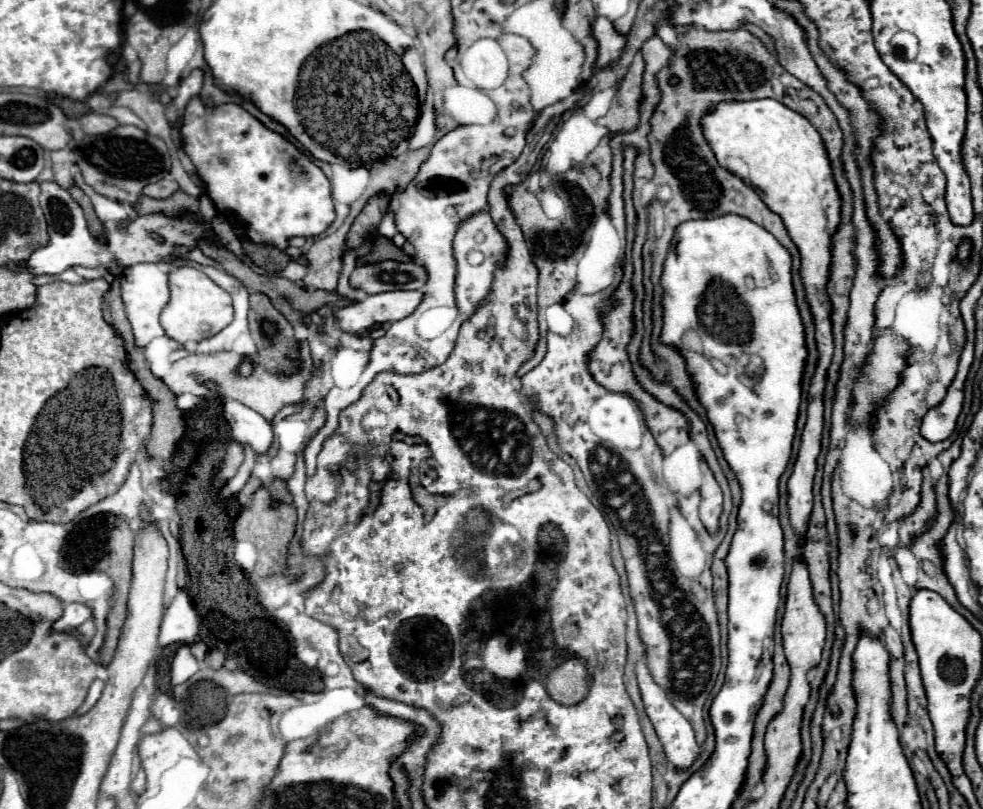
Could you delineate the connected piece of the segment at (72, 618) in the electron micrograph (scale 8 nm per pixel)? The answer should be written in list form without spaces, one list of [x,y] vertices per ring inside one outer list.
[[[69,603],[65,605],[65,613],[59,621],[55,621],[53,631],[67,631],[67,629],[75,629],[81,623],[85,623],[87,619],[93,617],[93,609],[89,605],[83,603]]]

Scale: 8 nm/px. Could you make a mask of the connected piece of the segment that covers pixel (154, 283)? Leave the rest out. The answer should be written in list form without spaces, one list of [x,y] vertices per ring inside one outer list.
[[[139,263],[133,267],[127,267],[121,271],[121,291],[123,291],[123,303],[127,319],[133,327],[135,343],[139,347],[145,347],[151,339],[165,335],[159,313],[169,303],[169,271],[165,271],[165,263]]]

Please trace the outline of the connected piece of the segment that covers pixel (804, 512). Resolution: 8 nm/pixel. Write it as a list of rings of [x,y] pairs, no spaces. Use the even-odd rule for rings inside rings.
[[[757,99],[749,103],[719,103],[713,113],[703,119],[705,139],[713,147],[717,161],[727,171],[733,171],[745,183],[749,183],[765,205],[781,215],[789,237],[801,253],[801,275],[807,291],[807,303],[815,317],[815,339],[819,347],[819,363],[811,379],[807,423],[801,435],[799,457],[789,477],[789,517],[799,537],[799,545],[805,545],[809,519],[813,511],[813,477],[817,471],[817,457],[821,453],[823,435],[823,391],[827,383],[827,369],[833,359],[833,329],[831,329],[831,297],[827,283],[831,275],[831,247],[833,235],[841,225],[841,195],[835,185],[831,159],[827,155],[821,133],[801,113],[787,109],[775,99]]]

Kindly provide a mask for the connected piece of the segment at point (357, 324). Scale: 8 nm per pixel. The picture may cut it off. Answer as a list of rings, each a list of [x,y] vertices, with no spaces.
[[[389,291],[385,295],[371,295],[363,301],[333,311],[339,329],[345,333],[359,333],[369,329],[373,323],[393,323],[409,317],[423,301],[421,291]]]

